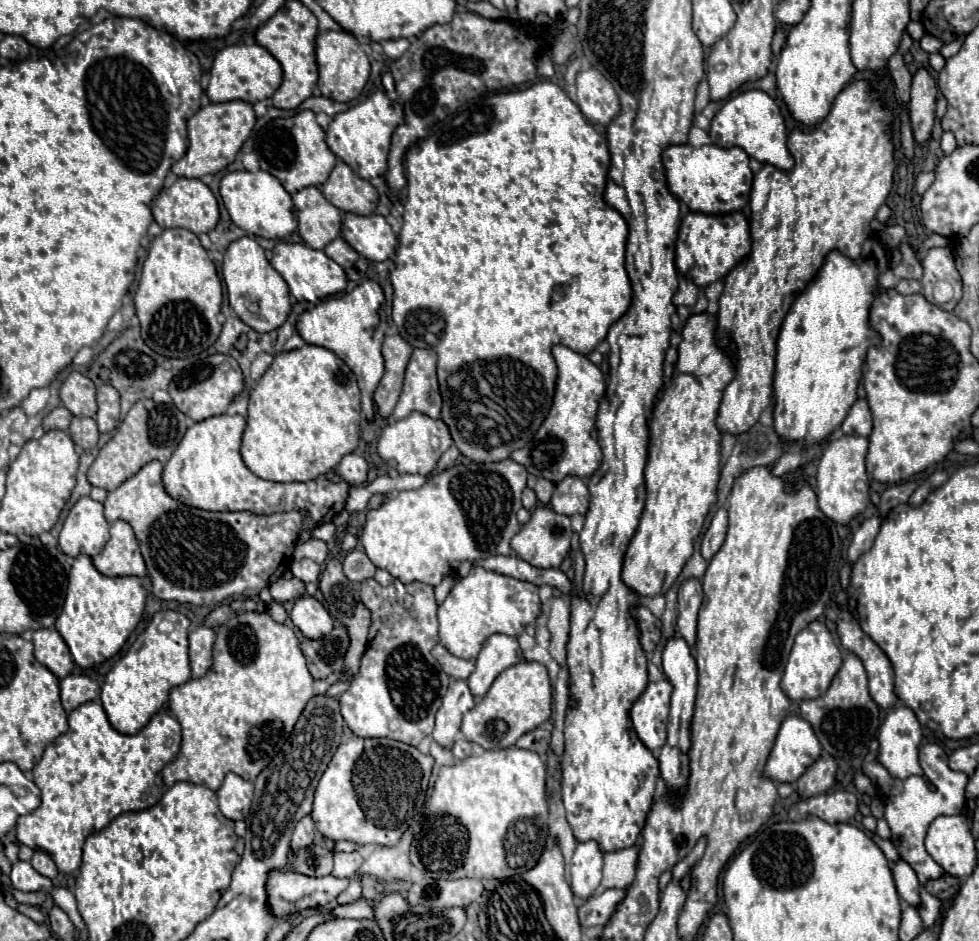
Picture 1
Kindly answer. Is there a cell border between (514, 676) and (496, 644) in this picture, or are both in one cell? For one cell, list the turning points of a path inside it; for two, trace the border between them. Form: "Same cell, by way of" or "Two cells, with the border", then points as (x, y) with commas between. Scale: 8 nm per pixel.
Two cells, with the border (477, 701), (486, 695), (494, 680), (506, 668), (518, 664), (523, 659)

